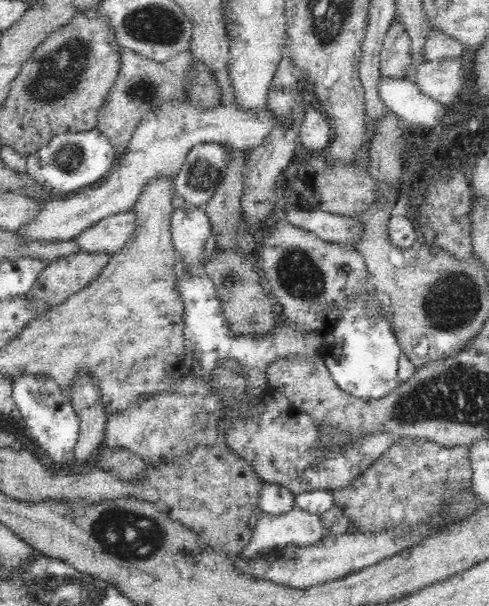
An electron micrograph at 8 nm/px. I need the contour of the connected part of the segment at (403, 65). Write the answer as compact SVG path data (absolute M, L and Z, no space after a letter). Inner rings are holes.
M396 18L392 21L383 39L380 50L380 74L387 78L411 77L409 72L411 66L410 38L403 23Z

